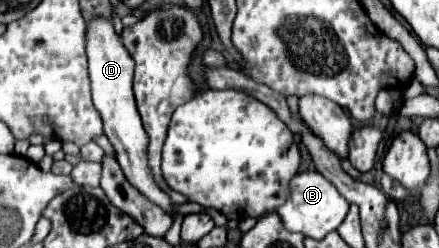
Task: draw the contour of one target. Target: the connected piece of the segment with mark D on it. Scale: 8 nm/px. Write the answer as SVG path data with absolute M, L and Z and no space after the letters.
M95 16L87 22L85 42L87 42L93 104L101 112L105 136L109 138L109 142L113 144L113 148L117 152L117 162L119 162L123 174L141 194L145 194L151 202L159 204L161 208L165 208L167 212L173 214L171 200L167 200L165 192L159 192L159 188L155 188L155 182L151 180L151 172L147 168L147 160L145 160L147 158L147 154L145 154L147 134L143 130L143 124L141 124L141 118L139 118L139 112L137 112L137 106L135 106L135 98L133 98L131 84L133 84L135 62L133 62L131 54L123 46L123 42L121 42L119 34L115 32L111 20L101 18L101 16Z

